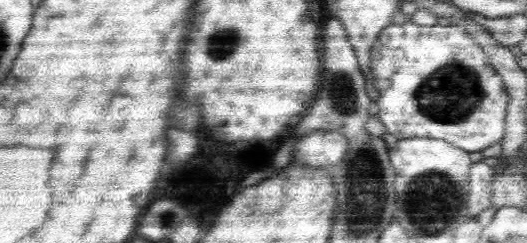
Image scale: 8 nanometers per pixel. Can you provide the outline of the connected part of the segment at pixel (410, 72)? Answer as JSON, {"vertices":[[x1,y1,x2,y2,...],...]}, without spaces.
{"vertices":[[411,21,391,23,379,34,374,46,371,75,380,90,376,116,385,125,387,133,398,139,443,139,467,152,485,150,505,136,510,97,506,94,504,80,491,66,481,45,461,26,417,26]]}

